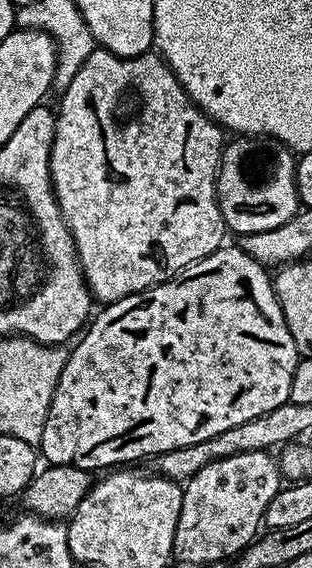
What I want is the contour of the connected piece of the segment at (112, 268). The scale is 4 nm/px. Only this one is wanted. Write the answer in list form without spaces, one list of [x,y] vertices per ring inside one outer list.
[[[95,47],[61,96],[62,105],[56,108],[54,141],[50,151],[50,181],[62,217],[70,227],[78,251],[78,260],[82,264],[82,277],[86,279],[86,286],[95,301],[102,300],[103,305],[114,304],[120,298],[163,284],[165,280],[175,279],[197,260],[202,260],[212,255],[217,248],[223,247],[225,240],[222,239],[228,236],[228,229],[218,205],[218,168],[222,164],[224,132],[212,117],[205,116],[194,105],[192,98],[188,98],[184,86],[180,86],[176,74],[161,56],[149,50],[142,56],[124,58],[110,53],[106,48]]]

